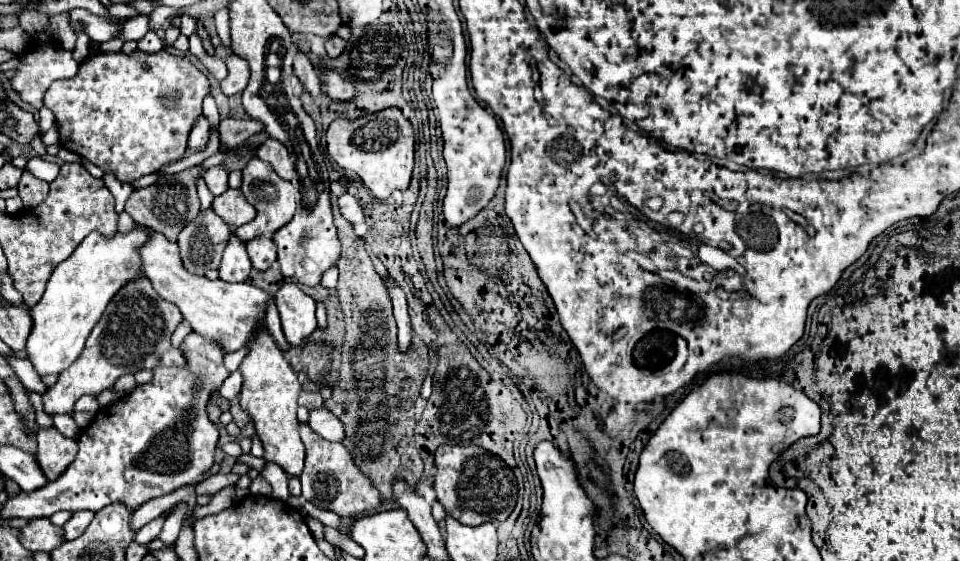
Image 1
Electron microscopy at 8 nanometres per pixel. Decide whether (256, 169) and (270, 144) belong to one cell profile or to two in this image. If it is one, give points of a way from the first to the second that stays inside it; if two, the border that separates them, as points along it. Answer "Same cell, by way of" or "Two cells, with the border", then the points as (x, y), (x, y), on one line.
Two cells, with the border (254, 154), (259, 159), (270, 163), (279, 177), (290, 180)

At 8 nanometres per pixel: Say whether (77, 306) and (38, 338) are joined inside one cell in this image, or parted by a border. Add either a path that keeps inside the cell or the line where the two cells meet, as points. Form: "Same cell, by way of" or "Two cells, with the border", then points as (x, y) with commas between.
Same cell, by way of (51, 338)

